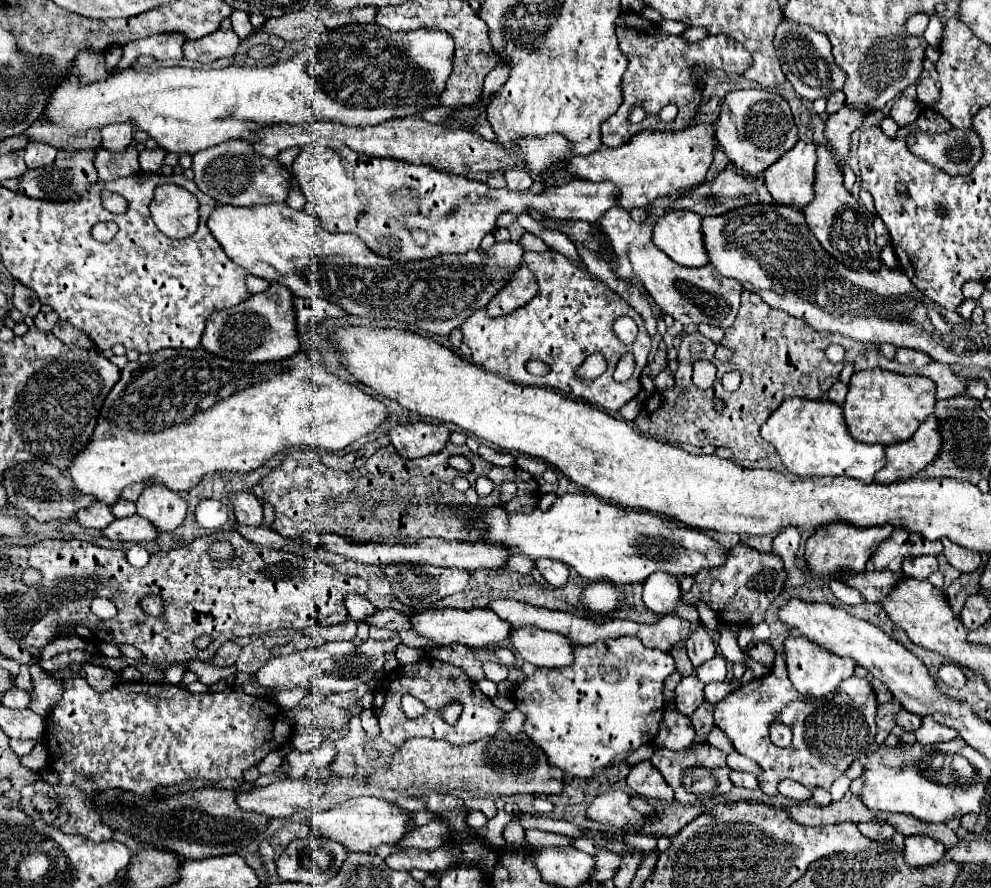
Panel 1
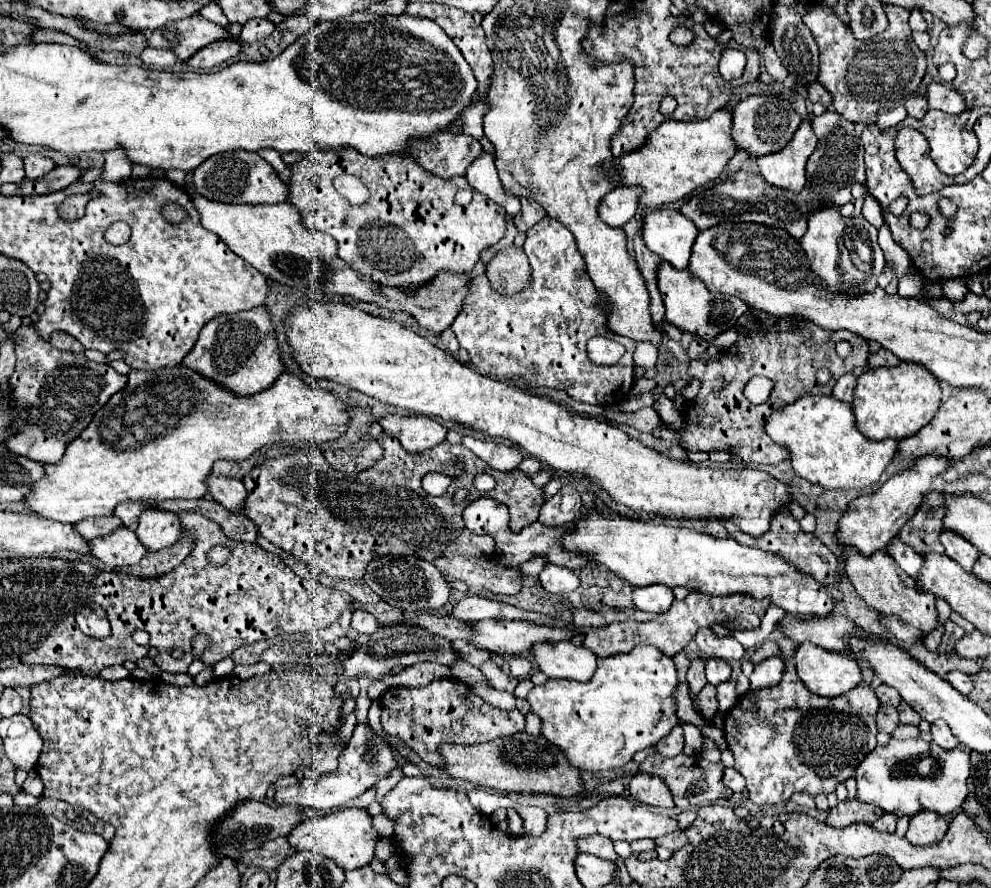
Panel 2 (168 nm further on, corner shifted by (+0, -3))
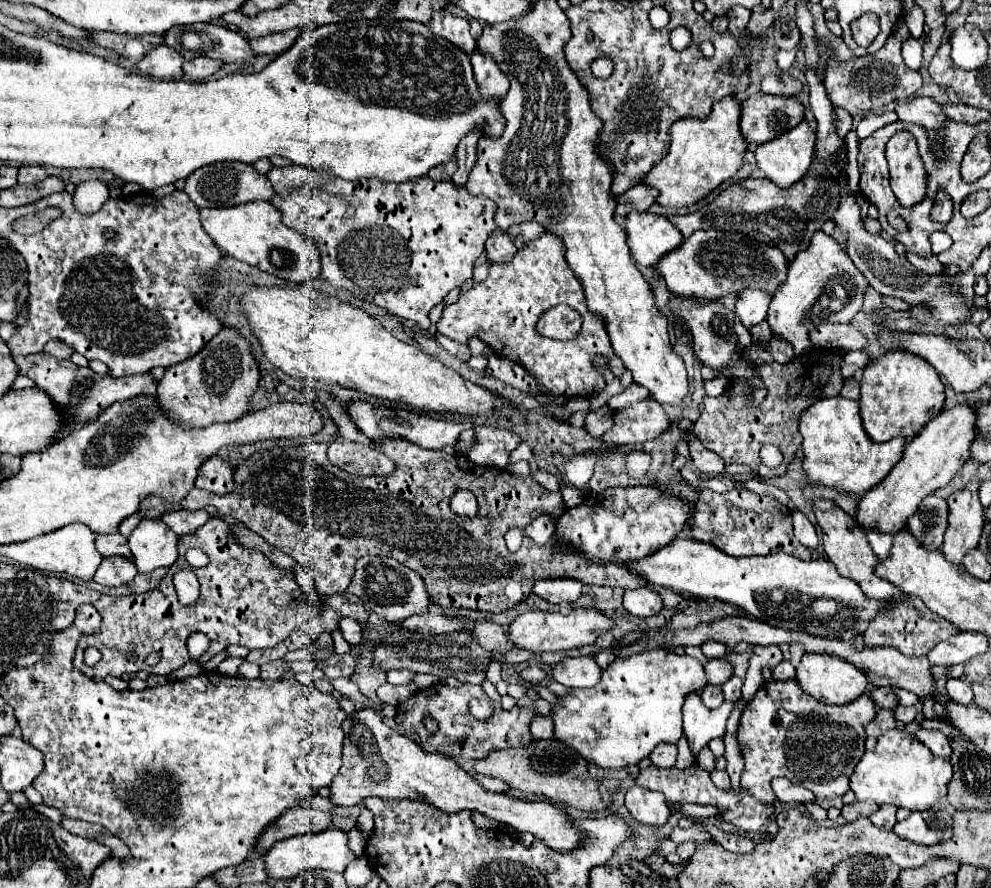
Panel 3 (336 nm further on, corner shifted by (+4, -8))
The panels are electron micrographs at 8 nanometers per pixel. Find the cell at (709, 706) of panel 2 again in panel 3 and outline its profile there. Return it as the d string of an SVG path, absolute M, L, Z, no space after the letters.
M705 686L705 690L701 692L701 700L707 708L717 708L719 704L723 704L723 692L721 686Z

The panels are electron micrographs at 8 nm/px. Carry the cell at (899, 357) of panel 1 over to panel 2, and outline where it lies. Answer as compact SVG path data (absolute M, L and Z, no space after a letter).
M879 349L877 353L871 353L869 363L871 363L871 367L897 367L897 365L901 365L899 357L895 357L893 353L887 353L887 349Z

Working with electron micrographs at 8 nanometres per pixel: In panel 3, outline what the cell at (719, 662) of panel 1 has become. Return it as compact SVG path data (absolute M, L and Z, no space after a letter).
M715 658L705 664L709 684L725 684L733 676L733 666L725 658Z

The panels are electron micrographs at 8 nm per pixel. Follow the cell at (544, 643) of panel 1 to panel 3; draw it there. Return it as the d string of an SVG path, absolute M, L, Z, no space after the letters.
M593 656L565 658L553 666L553 678L567 688L593 688L599 684L601 668Z

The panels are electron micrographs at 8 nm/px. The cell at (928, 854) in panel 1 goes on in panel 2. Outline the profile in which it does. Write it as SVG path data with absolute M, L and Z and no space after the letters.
M923 811L917 813L915 817L911 817L909 829L907 829L907 841L911 841L911 845L935 845L943 839L947 831L947 821L939 815L939 813L931 813L931 811Z

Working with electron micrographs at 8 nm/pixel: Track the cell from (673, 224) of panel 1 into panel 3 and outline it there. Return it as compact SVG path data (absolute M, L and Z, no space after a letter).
M631 210L625 216L625 230L633 258L649 268L683 242L681 232L665 216L655 212Z

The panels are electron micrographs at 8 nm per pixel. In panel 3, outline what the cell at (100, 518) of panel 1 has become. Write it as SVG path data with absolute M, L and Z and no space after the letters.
M119 532L115 534L99 534L95 538L95 546L103 556L123 556L131 558L131 550L127 546L127 538L121 536Z

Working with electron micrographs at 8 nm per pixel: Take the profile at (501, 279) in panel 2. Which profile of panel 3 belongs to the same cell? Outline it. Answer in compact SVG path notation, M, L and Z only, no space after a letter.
M499 228L493 230L491 236L487 238L485 250L487 250L487 258L491 262L509 262L517 252L517 248L515 248L513 240L509 238L509 234L499 230Z

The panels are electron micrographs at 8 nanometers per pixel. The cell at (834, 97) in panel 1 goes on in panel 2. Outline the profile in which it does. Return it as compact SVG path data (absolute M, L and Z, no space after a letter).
M811 83L811 85L807 87L807 91L809 91L809 99L811 99L813 103L823 103L827 109L831 107L831 93L827 93L827 89L823 89L823 85Z

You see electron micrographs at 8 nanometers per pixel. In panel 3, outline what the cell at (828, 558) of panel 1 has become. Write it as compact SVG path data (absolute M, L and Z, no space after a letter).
M955 404L943 408L931 418L923 430L907 444L903 458L895 464L889 476L871 488L859 502L857 522L861 526L879 526L883 532L897 532L905 526L907 518L915 514L921 500L933 494L937 488L949 484L957 470L971 458L971 444L975 440L975 410L969 404Z

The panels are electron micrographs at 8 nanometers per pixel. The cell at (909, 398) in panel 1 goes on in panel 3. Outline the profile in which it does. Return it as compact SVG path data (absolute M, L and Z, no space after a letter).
M905 350L885 352L879 358L873 358L861 378L861 418L863 428L875 442L887 442L895 436L913 438L939 410L943 408L945 394L943 382L937 370L921 360L917 354Z

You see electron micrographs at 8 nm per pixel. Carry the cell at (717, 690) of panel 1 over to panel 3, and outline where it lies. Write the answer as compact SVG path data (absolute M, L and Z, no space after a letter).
M731 676L731 678L723 684L725 700L727 700L727 702L737 702L737 700L741 698L741 686L743 686L743 680L737 678L737 676Z

